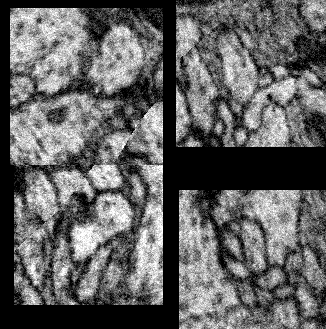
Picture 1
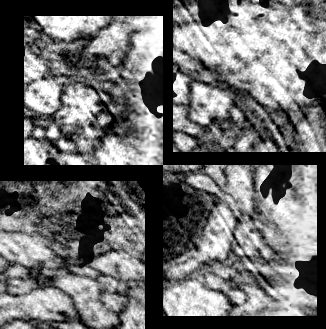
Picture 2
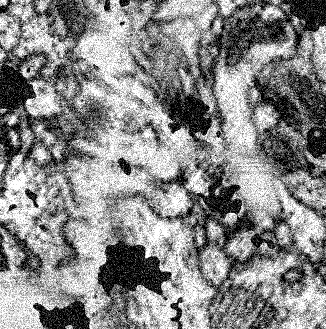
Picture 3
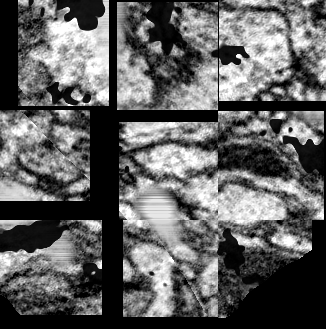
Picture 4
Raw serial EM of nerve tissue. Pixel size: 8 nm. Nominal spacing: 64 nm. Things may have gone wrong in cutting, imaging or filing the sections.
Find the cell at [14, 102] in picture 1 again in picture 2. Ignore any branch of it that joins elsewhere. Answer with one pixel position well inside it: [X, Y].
[44, 96]

